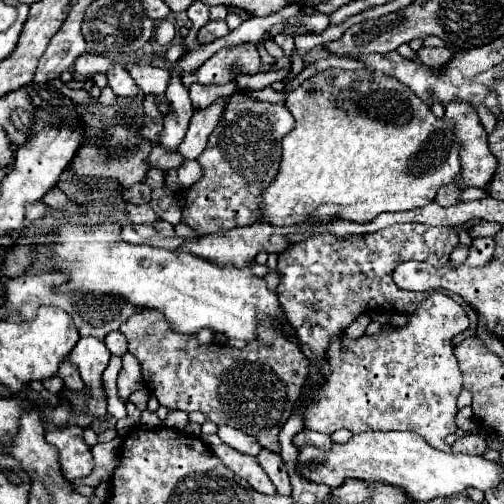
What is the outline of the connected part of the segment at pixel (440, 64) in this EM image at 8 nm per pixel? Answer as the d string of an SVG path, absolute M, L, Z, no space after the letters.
M424 46L420 52L420 62L426 66L426 68L432 68L432 72L438 72L440 68L444 68L450 58L452 58L452 52L448 48L428 48Z

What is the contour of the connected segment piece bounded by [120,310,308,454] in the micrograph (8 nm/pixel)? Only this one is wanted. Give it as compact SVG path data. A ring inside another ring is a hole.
M142 310L128 318L122 326L120 332L128 338L128 352L134 354L140 360L142 366L142 376L144 376L144 386L150 390L152 396L158 398L160 406L166 408L176 408L184 412L200 410L204 412L214 424L228 424L232 428L238 428L270 450L270 452L280 452L280 442L278 434L280 428L286 424L286 420L292 416L292 410L300 398L304 378L308 378L308 358L300 352L298 344L288 342L276 328L270 328L266 324L260 324L256 328L256 340L248 342L242 350L232 348L230 344L200 344L196 334L180 334L170 328L162 312L156 310Z

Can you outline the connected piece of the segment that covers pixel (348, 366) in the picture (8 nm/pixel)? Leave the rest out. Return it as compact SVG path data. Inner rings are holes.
M432 292L412 314L408 314L408 322L402 328L384 326L378 334L364 334L356 340L348 340L344 338L344 334L336 336L326 350L330 376L326 376L318 388L312 388L312 392L308 392L296 408L302 416L304 428L324 434L332 434L340 428L346 428L352 434L360 434L366 430L408 430L422 436L436 450L450 452L446 436L456 432L456 398L462 392L452 336L464 332L466 328L468 316L460 308L460 304L456 304L442 292Z

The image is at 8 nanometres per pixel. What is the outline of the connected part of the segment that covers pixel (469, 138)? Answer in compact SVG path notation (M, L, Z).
M462 100L446 104L446 118L456 124L456 138L462 144L462 184L486 188L496 172L496 158L488 150L488 134L480 124L476 110Z

